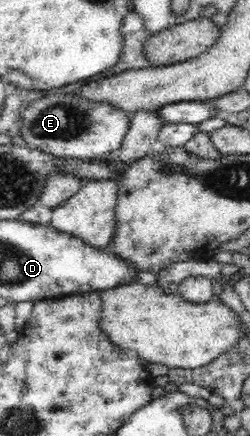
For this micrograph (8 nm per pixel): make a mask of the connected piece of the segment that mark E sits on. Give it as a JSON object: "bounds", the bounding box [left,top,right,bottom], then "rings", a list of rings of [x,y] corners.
{"bounds":[19,92,131,160],"rings":[[[67,92],[32,102],[20,112],[20,117],[19,134],[26,147],[68,160],[90,160],[99,156],[105,158],[109,152],[121,147],[131,114],[110,104],[80,99]]]}

